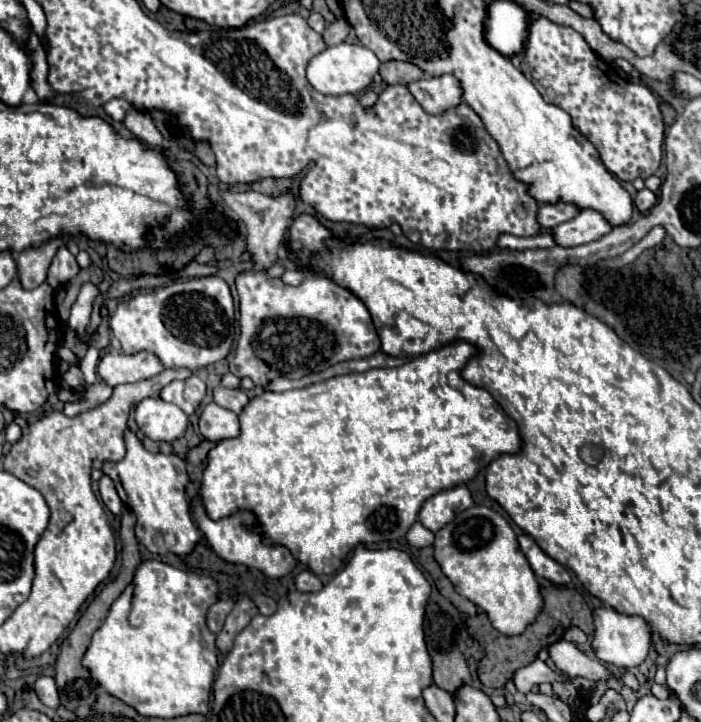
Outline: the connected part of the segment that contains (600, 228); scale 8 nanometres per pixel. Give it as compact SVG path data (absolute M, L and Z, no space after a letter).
M581 210L573 220L567 220L553 228L551 236L557 246L569 248L589 244L607 232L611 232L611 226L607 226L607 222L603 222L595 210Z

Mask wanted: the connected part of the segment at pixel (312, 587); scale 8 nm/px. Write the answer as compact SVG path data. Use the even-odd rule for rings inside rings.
M303 570L295 576L295 586L299 592L319 592L323 588L321 580L311 572L311 570Z

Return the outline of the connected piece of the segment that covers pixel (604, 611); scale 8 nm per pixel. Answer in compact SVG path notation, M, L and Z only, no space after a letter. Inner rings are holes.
M607 606L597 608L593 614L595 630L591 648L601 662L611 664L615 668L631 670L647 658L647 652L651 646L651 628L641 616L621 616L613 608L607 608Z

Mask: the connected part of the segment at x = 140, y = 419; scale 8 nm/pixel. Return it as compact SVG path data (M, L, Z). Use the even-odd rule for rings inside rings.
M151 396L135 406L135 422L147 438L173 442L185 434L187 414L179 406Z

